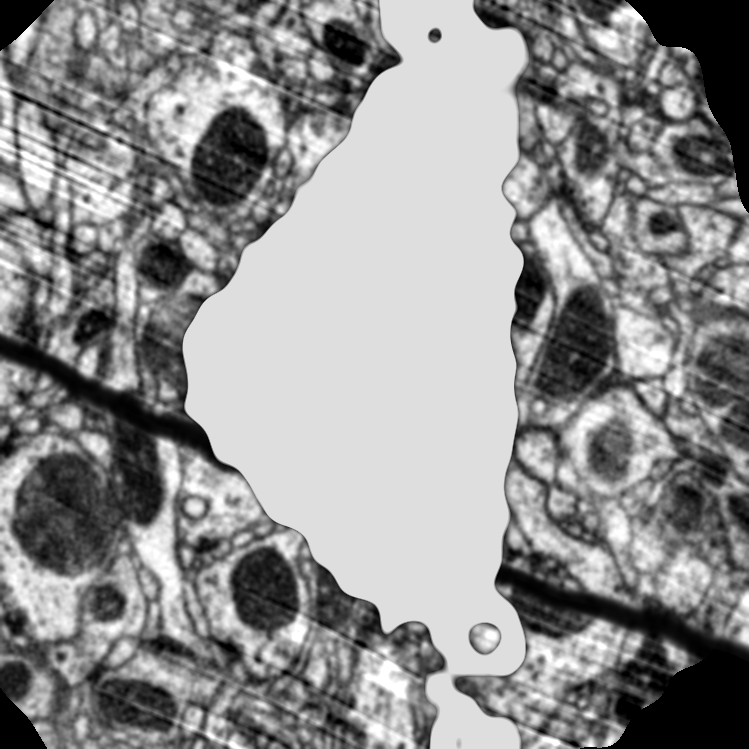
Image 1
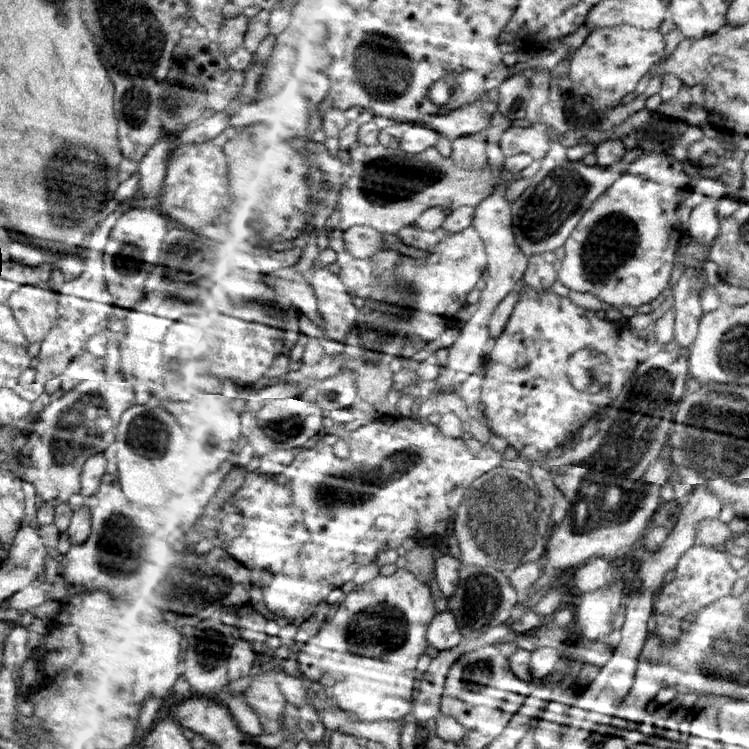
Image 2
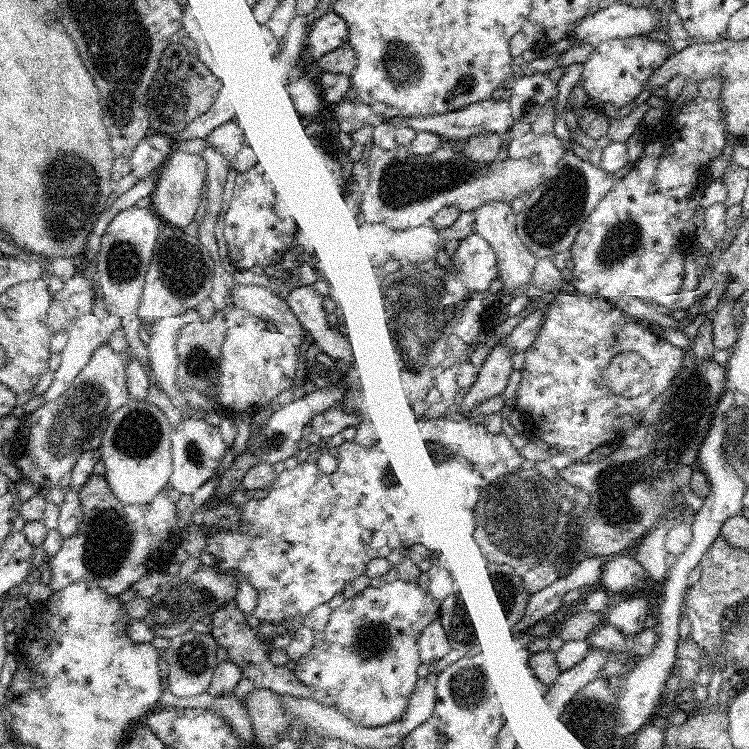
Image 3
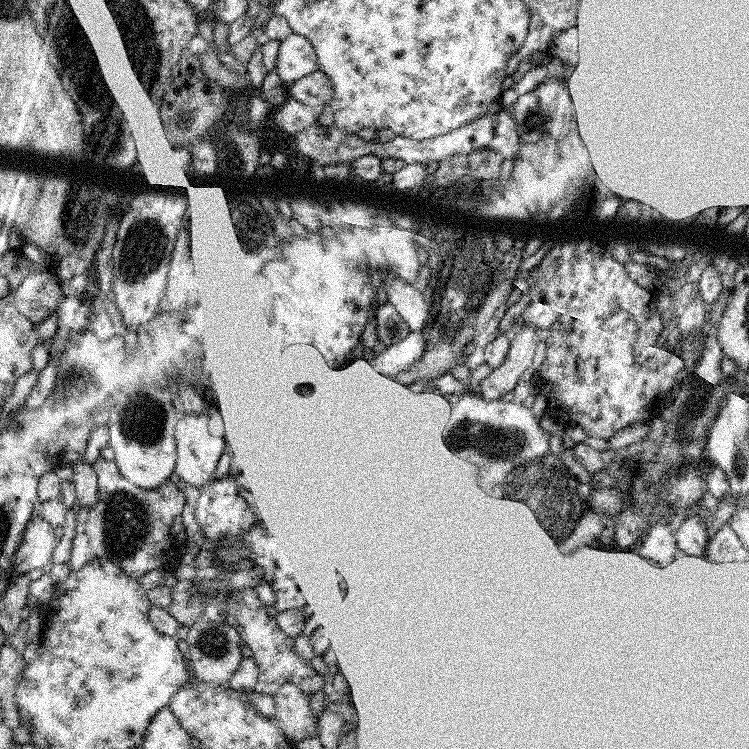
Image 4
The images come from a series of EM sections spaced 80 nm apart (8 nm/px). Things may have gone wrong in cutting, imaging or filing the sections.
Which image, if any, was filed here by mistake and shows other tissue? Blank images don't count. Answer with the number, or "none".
none

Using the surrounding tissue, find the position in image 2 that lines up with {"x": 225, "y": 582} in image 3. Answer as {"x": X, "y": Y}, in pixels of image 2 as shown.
{"x": 241, "y": 569}

